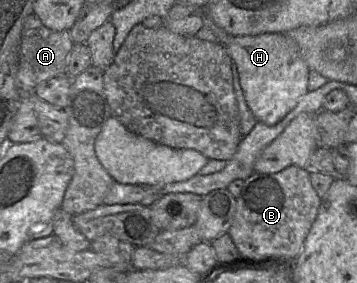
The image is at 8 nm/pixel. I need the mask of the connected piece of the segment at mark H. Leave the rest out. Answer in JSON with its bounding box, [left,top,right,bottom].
[223,33,310,125]

